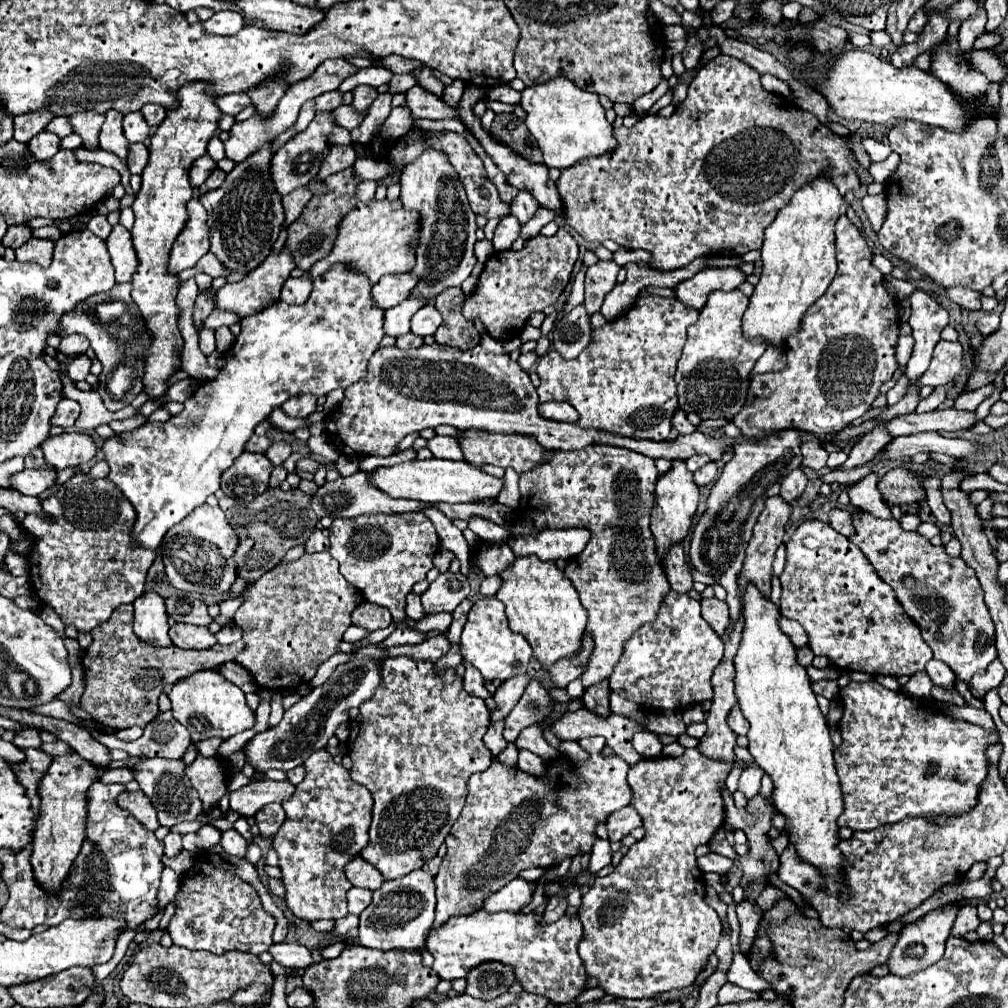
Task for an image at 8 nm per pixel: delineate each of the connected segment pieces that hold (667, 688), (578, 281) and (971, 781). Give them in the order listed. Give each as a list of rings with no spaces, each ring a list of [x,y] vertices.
[[[670,590],[664,596],[656,620],[638,628],[624,644],[624,652],[610,676],[610,688],[644,710],[682,712],[688,704],[712,698],[710,676],[720,664],[722,654],[724,642],[700,616],[700,602],[688,594]]]
[[[580,269],[572,282],[572,290],[565,305],[564,314],[567,314],[577,305],[584,302],[584,281],[587,269]]]
[[[868,680],[868,682],[850,682],[848,686],[844,686],[840,690],[840,700],[844,704],[844,716],[840,720],[840,732],[842,732],[842,744],[834,750],[834,766],[842,784],[842,794],[844,794],[844,814],[840,816],[838,824],[840,826],[848,826],[852,830],[876,830],[878,826],[884,824],[896,824],[904,818],[926,818],[930,822],[936,822],[940,816],[956,816],[956,814],[964,814],[970,812],[976,804],[978,804],[978,794],[980,794],[980,784],[986,780],[988,776],[988,756],[986,756],[986,748],[990,744],[998,744],[1000,738],[998,734],[992,730],[984,730],[980,726],[968,724],[964,720],[958,720],[954,716],[944,716],[940,710],[936,710],[934,706],[929,706],[928,701],[911,699],[899,691],[888,690],[884,686],[880,686],[876,680]]]

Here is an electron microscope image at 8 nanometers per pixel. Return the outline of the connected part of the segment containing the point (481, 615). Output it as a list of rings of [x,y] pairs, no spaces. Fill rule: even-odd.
[[[480,598],[472,610],[468,612],[468,620],[462,632],[462,656],[472,662],[486,680],[506,680],[510,676],[524,674],[528,662],[532,658],[532,648],[522,634],[516,634],[508,626],[508,618],[504,614],[504,604],[492,598]]]

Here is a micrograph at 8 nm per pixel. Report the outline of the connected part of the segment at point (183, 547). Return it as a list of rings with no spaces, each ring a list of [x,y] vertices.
[[[200,506],[190,512],[182,522],[172,526],[162,544],[162,558],[166,564],[166,574],[170,584],[184,592],[198,592],[198,594],[212,594],[222,596],[230,590],[236,576],[236,560],[234,552],[238,548],[238,536],[234,528],[228,524],[224,512],[216,506]]]

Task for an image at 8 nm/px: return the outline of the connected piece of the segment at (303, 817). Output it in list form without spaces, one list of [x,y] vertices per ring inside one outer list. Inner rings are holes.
[[[324,750],[314,752],[304,762],[304,768],[306,768],[306,778],[296,786],[296,792],[292,794],[292,798],[282,804],[282,808],[286,810],[286,820],[274,836],[274,850],[278,852],[280,866],[282,866],[282,882],[286,886],[286,904],[294,912],[294,916],[308,920],[308,922],[314,922],[320,918],[338,920],[348,914],[346,892],[352,888],[342,868],[352,856],[356,856],[354,852],[362,850],[368,844],[368,824],[372,818],[372,796],[364,786],[356,784],[350,778],[350,772],[342,764],[336,764],[334,758]],[[342,836],[346,836],[344,846],[340,844]],[[348,846],[354,846],[356,850],[350,852],[346,850]]]

